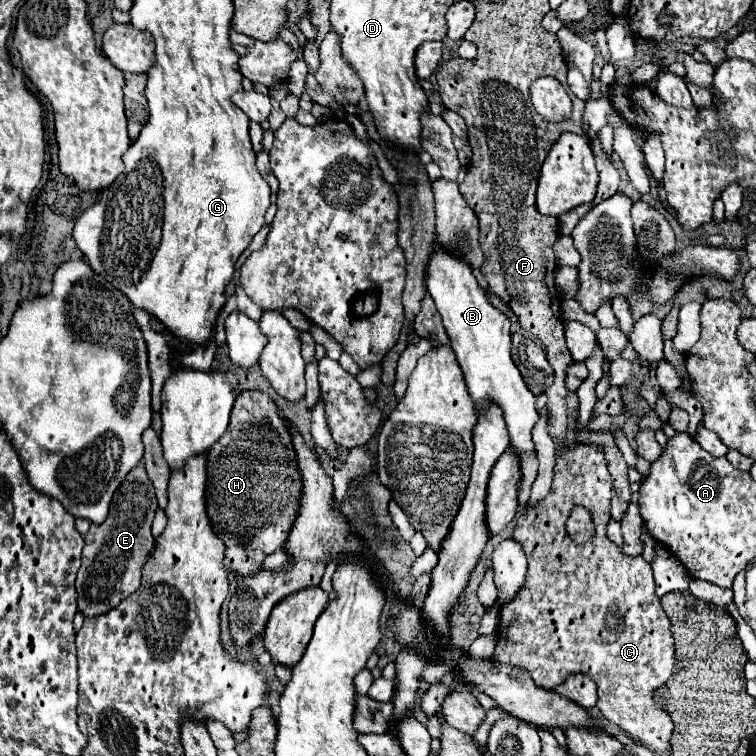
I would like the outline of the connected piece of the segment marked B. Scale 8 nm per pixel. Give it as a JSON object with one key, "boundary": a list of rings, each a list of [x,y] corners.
{"boundary":[[[438,248],[434,250],[430,266],[426,270],[426,288],[442,316],[444,328],[450,338],[450,346],[462,368],[474,408],[478,412],[484,412],[486,406],[496,404],[506,420],[506,430],[510,436],[508,450],[512,450],[516,456],[536,452],[532,428],[540,420],[540,414],[536,410],[536,396],[526,386],[520,370],[516,368],[510,356],[508,316],[488,302],[486,292],[480,288],[466,262],[454,258],[452,254],[438,252]]]}

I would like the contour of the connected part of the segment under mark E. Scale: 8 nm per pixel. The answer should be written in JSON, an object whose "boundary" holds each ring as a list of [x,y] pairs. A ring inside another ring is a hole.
{"boundary":[[[144,464],[136,466],[118,486],[118,492],[114,492],[112,504],[110,504],[110,514],[102,524],[90,526],[88,534],[84,536],[84,552],[82,552],[82,566],[78,570],[76,578],[76,590],[78,590],[78,610],[84,612],[84,616],[98,616],[106,614],[110,608],[118,606],[126,596],[130,596],[134,590],[140,586],[140,576],[142,576],[142,566],[148,556],[148,552],[154,548],[154,536],[150,532],[154,512],[158,508],[154,486],[144,470]]]}

